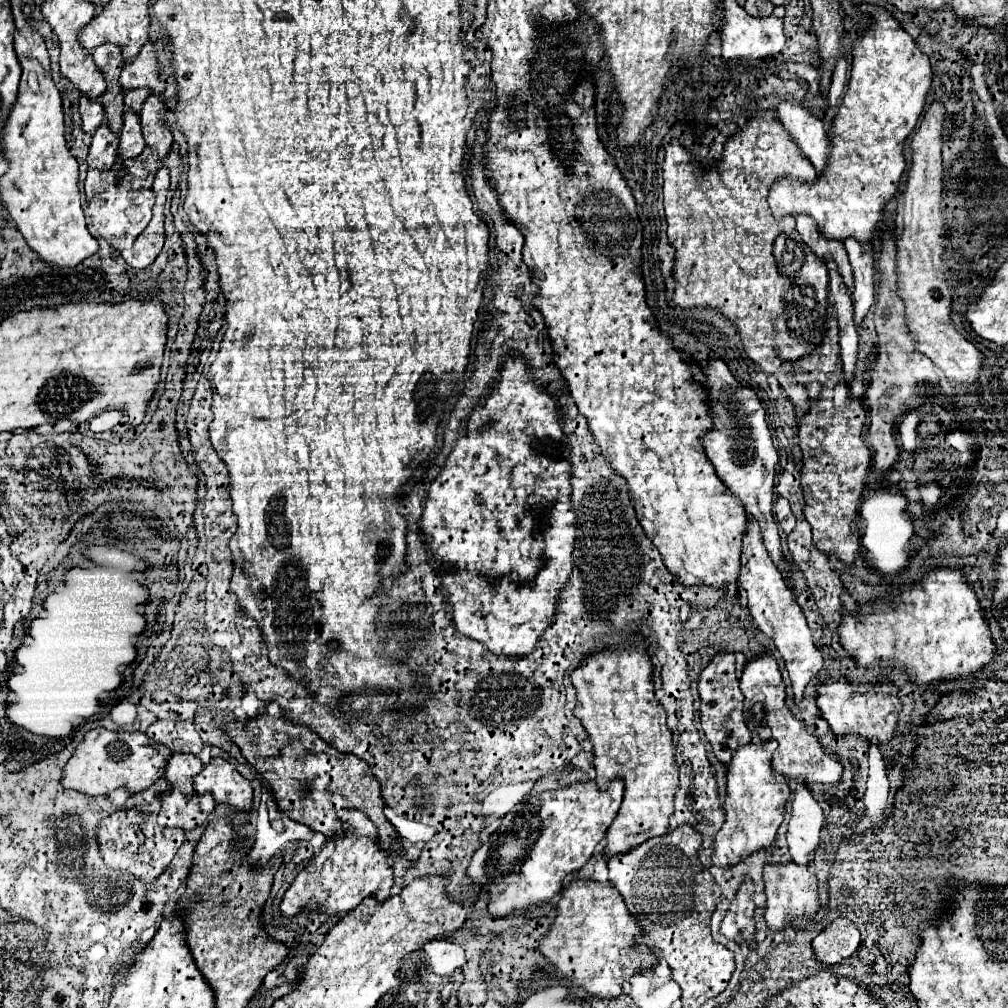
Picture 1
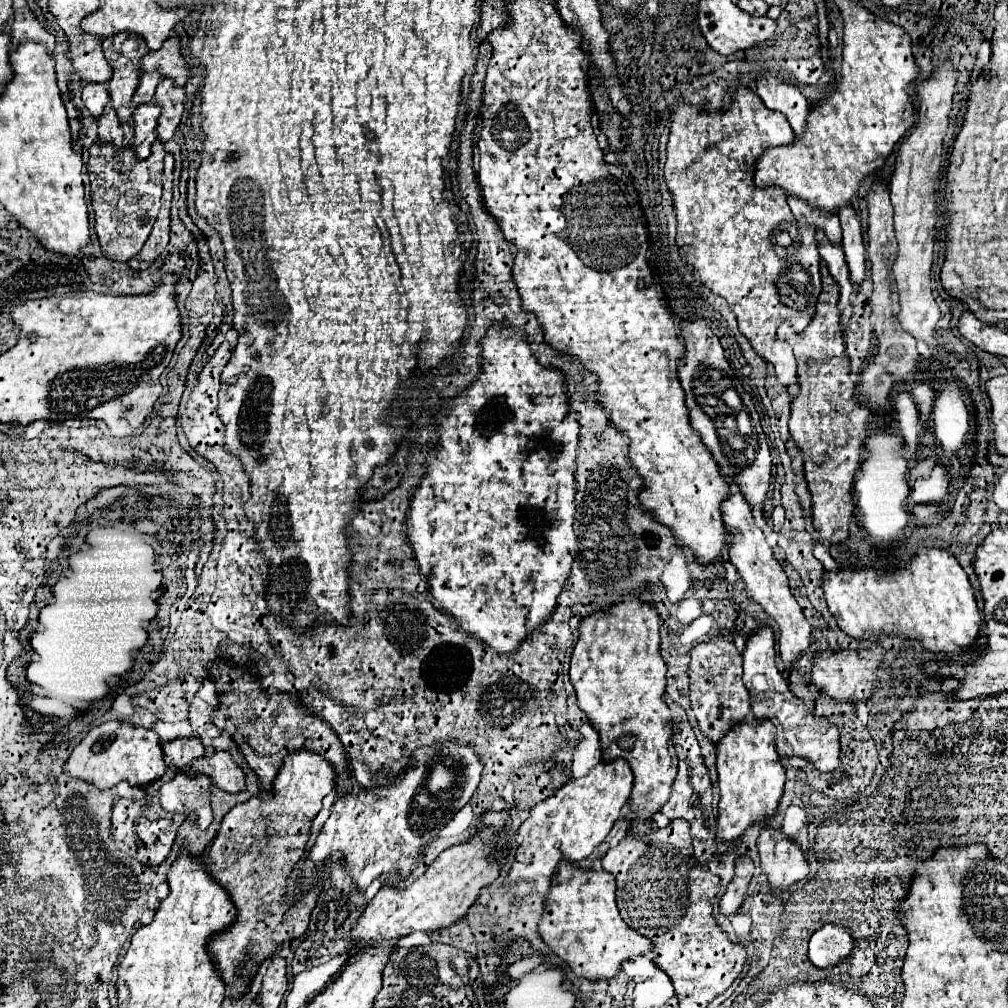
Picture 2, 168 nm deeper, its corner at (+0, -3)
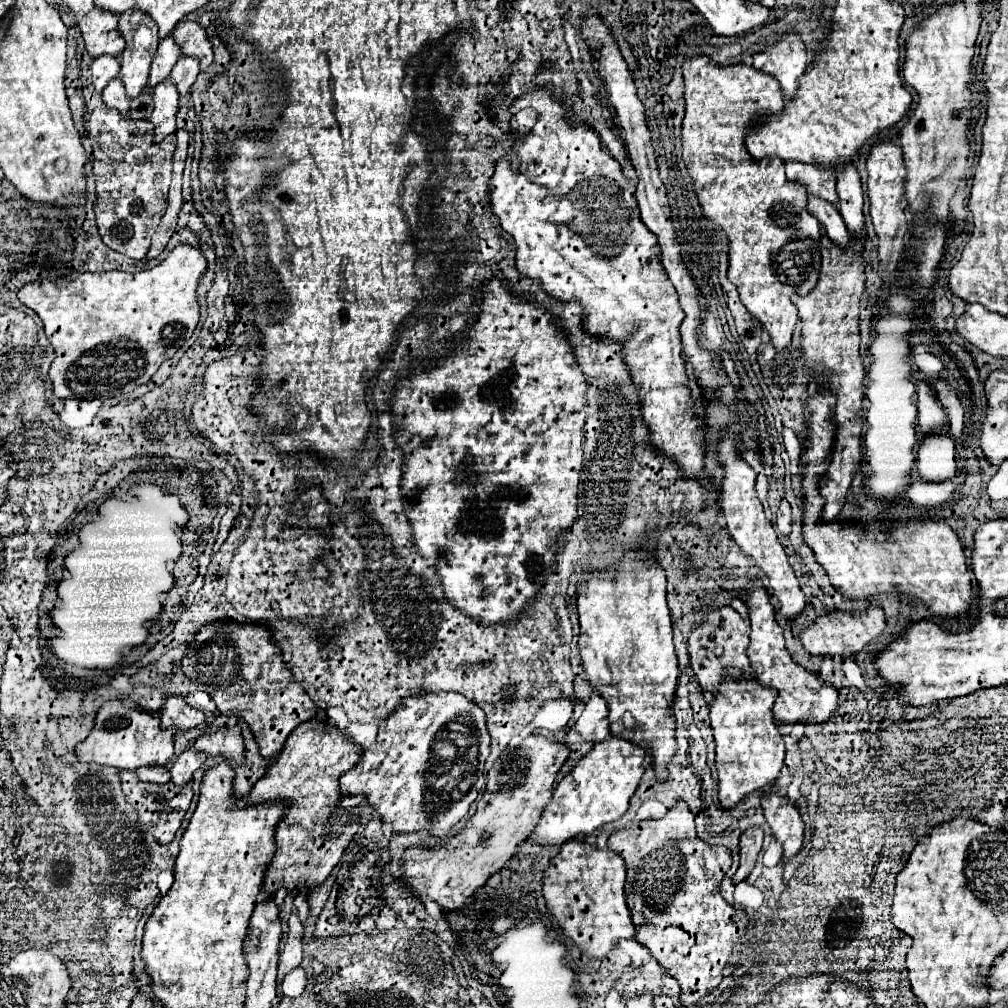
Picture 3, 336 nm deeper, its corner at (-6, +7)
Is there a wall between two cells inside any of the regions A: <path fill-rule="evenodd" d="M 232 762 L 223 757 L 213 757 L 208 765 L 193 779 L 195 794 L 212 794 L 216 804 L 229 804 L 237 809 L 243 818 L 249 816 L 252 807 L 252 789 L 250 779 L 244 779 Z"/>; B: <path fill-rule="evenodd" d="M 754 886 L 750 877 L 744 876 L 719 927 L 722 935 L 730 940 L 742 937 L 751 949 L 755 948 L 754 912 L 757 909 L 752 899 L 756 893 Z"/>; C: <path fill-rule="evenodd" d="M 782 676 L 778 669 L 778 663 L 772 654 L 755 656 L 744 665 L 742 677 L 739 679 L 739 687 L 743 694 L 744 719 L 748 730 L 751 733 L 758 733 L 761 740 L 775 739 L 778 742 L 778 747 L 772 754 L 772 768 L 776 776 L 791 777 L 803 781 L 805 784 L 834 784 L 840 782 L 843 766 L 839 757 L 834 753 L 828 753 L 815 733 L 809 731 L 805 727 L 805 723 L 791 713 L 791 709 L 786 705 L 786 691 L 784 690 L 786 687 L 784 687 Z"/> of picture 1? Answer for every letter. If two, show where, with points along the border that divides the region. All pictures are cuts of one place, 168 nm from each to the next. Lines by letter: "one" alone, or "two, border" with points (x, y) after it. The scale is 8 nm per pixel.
A: one
B: one
C: one

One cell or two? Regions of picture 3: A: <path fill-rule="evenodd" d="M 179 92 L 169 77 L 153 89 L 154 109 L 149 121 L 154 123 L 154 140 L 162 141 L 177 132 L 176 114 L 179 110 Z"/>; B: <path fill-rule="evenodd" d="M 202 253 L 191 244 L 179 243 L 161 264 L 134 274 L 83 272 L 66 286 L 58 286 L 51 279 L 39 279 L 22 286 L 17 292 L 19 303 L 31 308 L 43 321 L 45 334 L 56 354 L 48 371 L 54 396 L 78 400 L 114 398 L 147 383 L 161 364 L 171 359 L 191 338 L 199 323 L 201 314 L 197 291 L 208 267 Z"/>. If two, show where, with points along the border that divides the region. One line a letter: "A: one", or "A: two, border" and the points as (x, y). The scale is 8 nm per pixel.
A: one
B: one

